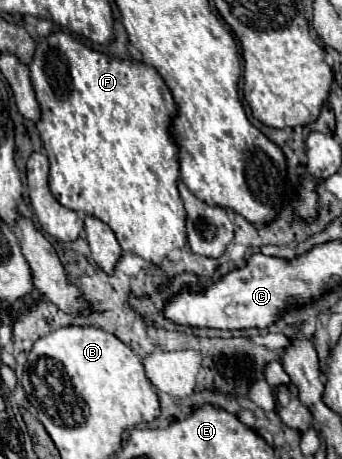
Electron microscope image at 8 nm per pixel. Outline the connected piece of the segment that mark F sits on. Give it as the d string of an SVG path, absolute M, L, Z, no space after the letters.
M67 32L39 38L29 72L41 106L37 130L51 162L53 196L65 208L109 224L123 252L135 252L147 262L163 262L171 250L183 248L187 244L185 208L177 192L177 146L169 136L169 120L177 108L159 72L141 60L123 60L91 50Z

